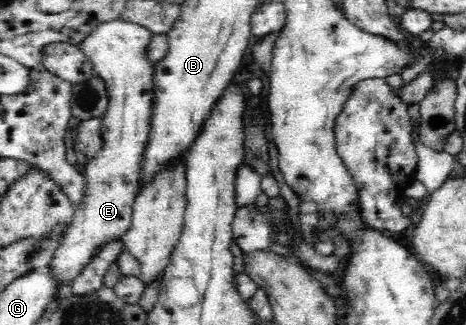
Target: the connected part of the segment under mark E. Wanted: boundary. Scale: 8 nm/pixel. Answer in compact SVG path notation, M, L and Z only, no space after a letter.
M119 17L97 23L79 43L93 64L94 73L105 82L108 93L107 111L99 118L103 147L84 165L85 197L78 203L53 261L47 265L59 287L48 309L57 307L65 299L64 289L71 286L71 281L81 273L81 269L94 259L106 243L122 239L132 223L132 205L140 193L142 156L150 139L153 117L154 65L147 56L152 37L146 27Z

